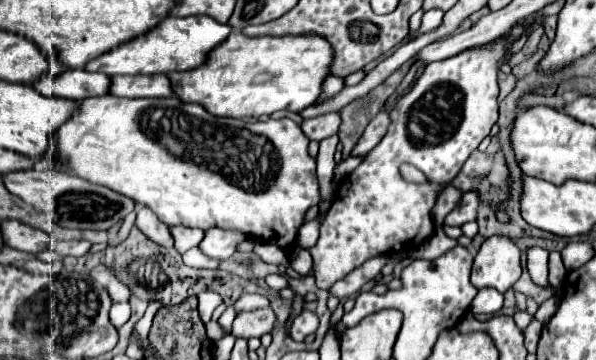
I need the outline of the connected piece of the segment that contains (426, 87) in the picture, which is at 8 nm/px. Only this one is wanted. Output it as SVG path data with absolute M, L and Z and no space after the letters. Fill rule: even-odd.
M509 32L505 36L499 36L495 42L475 46L471 50L465 50L463 54L455 54L447 60L431 62L425 66L425 72L421 78L413 84L413 90L397 100L397 104L391 108L391 126L385 138L365 156L365 160L353 170L353 174L343 180L337 188L337 196L325 216L325 222L321 224L321 236L317 246L311 248L313 264L315 264L315 282L319 288L329 290L335 282L343 280L349 272L359 268L363 262L407 250L415 236L431 236L433 234L433 220L431 220L431 208L435 204L437 192L443 188L445 180L453 180L459 170L463 168L465 160L471 156L473 150L481 144L481 140L491 132L491 126L497 122L499 116L499 84L497 74L503 62L507 62L509 48L515 44L515 40L507 40ZM401 162L409 162L425 172L429 178L429 186L409 184L399 176Z

